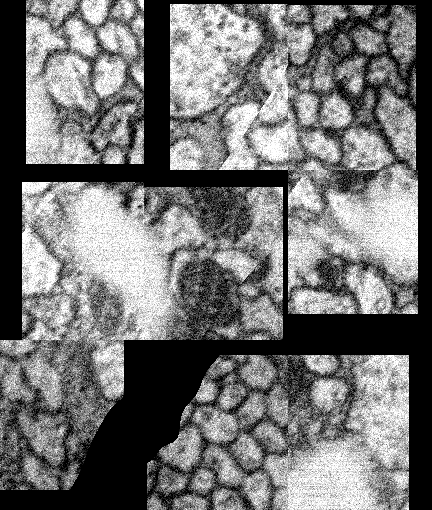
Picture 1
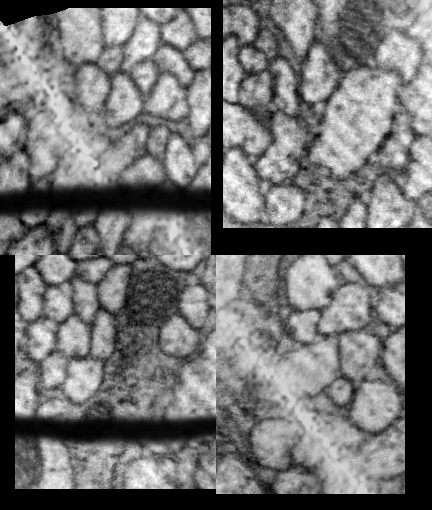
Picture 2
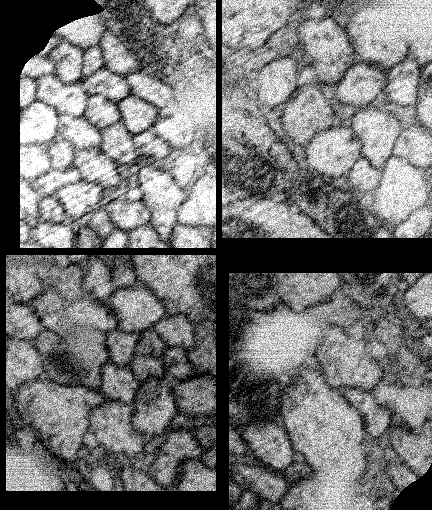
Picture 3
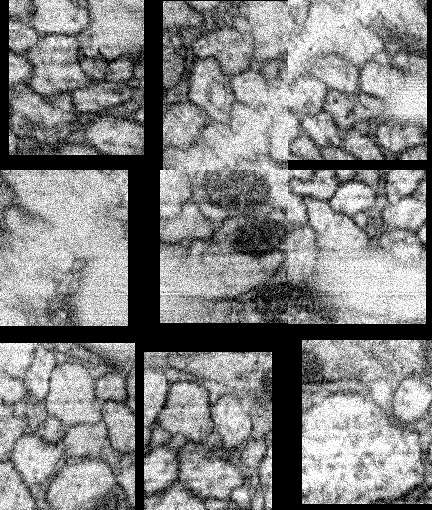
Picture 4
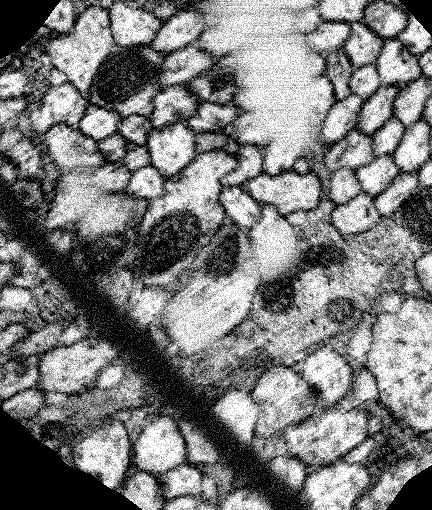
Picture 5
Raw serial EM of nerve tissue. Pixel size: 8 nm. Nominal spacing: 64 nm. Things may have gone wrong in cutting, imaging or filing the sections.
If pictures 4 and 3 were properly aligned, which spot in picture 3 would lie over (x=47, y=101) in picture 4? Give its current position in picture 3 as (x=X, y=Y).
(x=296, y=506)

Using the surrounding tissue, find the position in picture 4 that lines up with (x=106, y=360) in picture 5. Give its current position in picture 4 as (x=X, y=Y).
(x=0, y=252)

